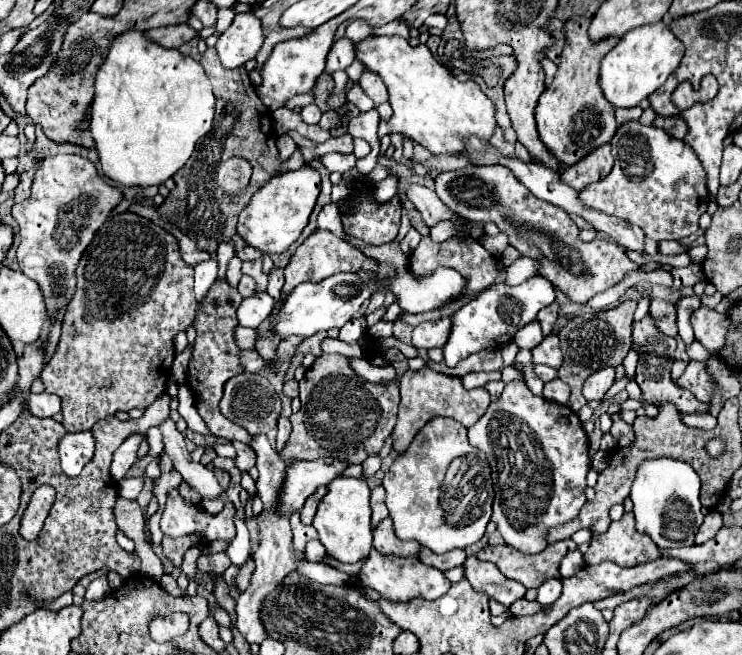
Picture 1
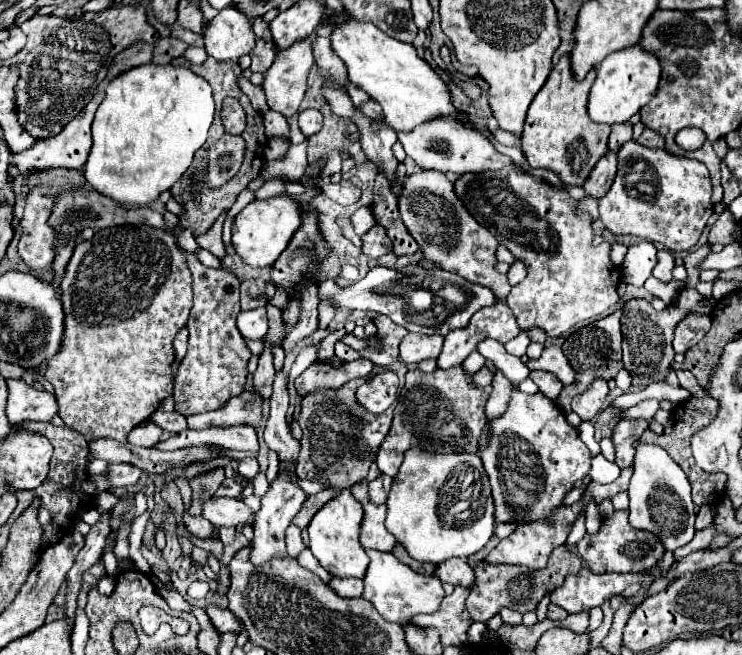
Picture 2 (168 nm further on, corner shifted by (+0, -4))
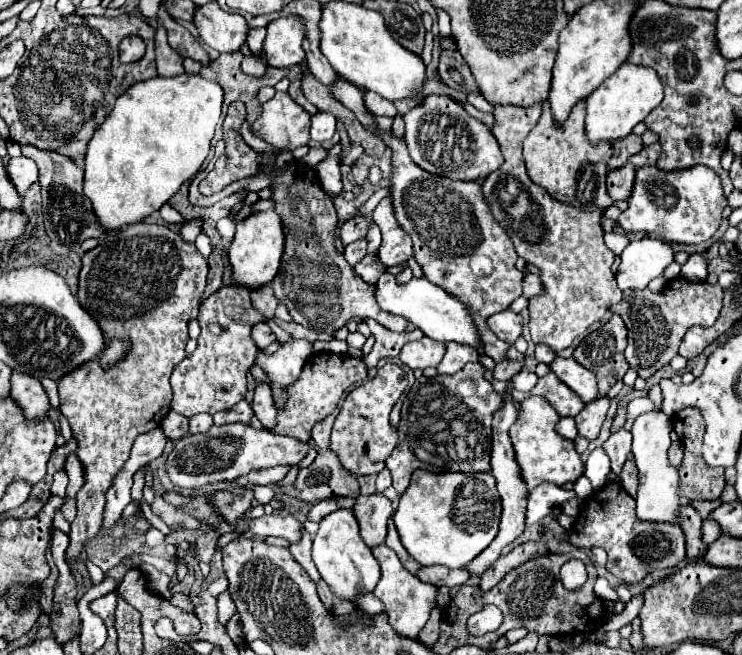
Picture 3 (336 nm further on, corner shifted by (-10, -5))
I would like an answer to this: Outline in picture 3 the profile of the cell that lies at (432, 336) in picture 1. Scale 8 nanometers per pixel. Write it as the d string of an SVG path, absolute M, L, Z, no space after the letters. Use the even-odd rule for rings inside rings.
M423 337L421 341L407 343L401 349L399 359L401 359L403 365L407 365L411 369L425 369L425 367L431 367L431 365L439 365L443 355L445 355L445 343Z

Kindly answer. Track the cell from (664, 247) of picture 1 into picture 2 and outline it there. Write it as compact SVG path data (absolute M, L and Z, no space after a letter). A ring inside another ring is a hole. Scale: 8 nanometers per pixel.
M637 242L627 246L625 260L621 264L621 280L631 286L643 286L657 264L657 248L651 242Z

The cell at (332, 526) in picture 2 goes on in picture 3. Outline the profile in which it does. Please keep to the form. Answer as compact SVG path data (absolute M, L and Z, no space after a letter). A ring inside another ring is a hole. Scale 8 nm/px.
M339 509L323 517L323 521L319 523L319 531L313 539L313 561L319 569L319 575L331 585L335 595L351 601L359 593L373 591L381 575L377 559L359 535L359 525L353 509Z

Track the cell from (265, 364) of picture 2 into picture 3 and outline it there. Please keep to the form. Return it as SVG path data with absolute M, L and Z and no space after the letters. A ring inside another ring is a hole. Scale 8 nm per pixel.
M259 383L257 389L255 389L255 399L251 403L253 411L255 411L255 417L267 427L267 429L273 429L275 427L275 415L277 415L277 409L273 405L273 391L267 383Z

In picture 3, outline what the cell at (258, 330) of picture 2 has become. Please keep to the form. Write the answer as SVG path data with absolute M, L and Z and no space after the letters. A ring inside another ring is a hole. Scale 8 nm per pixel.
M267 321L257 323L257 325L251 329L251 337L253 337L253 341L257 343L259 349L265 349L265 347L269 347L269 345L275 341L275 333L271 331L271 327L269 327Z

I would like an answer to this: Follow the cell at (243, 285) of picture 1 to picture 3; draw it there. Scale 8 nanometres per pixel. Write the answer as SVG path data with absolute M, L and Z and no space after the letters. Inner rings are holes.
M271 283L261 285L261 287L257 287L257 289L251 289L251 303L253 303L253 307L255 307L261 315L265 315L265 317L271 319L275 307L277 307L277 297L275 297L275 293L273 293L273 289L271 289Z

